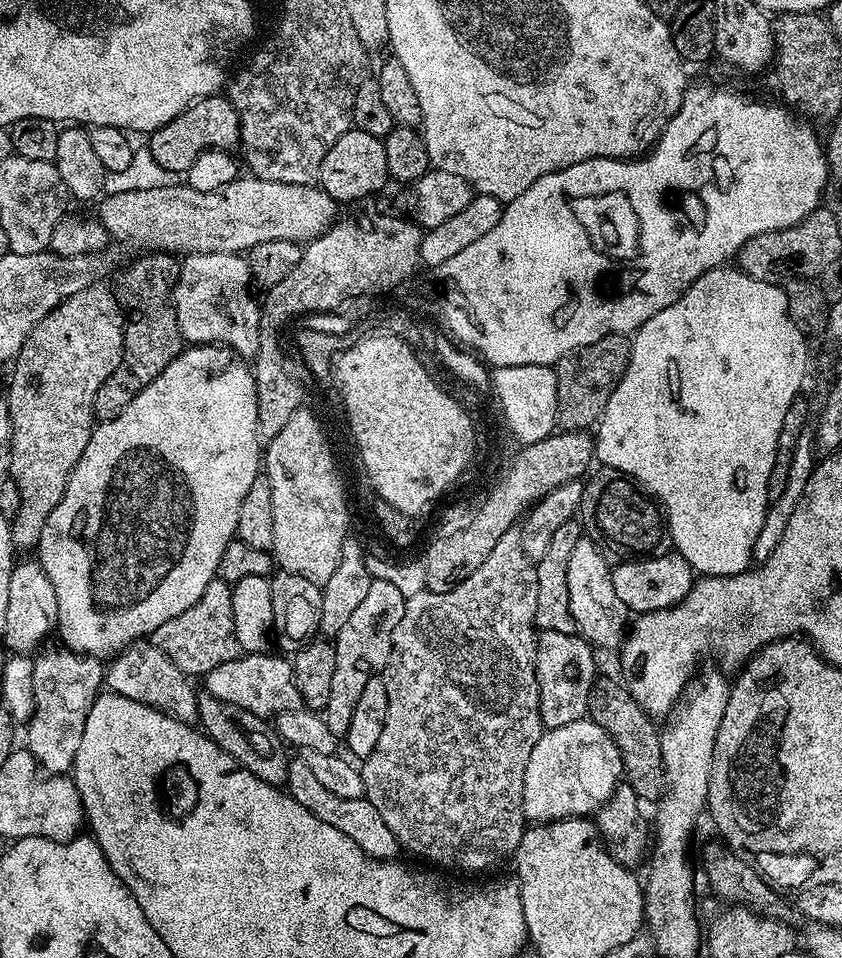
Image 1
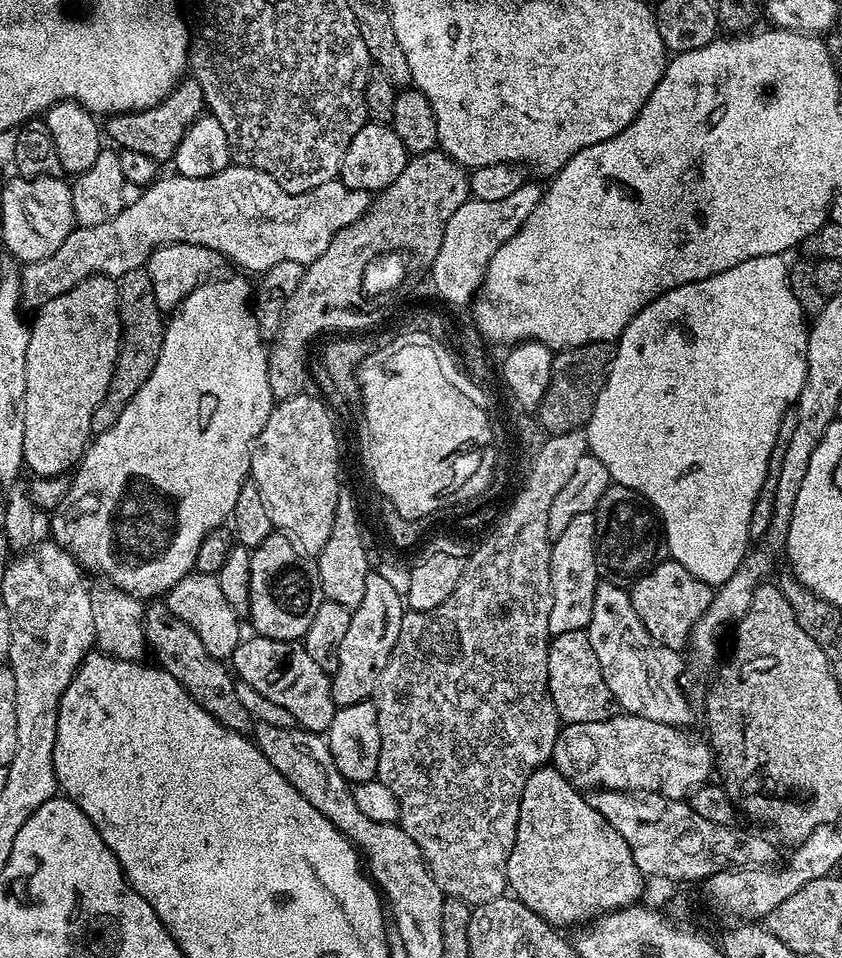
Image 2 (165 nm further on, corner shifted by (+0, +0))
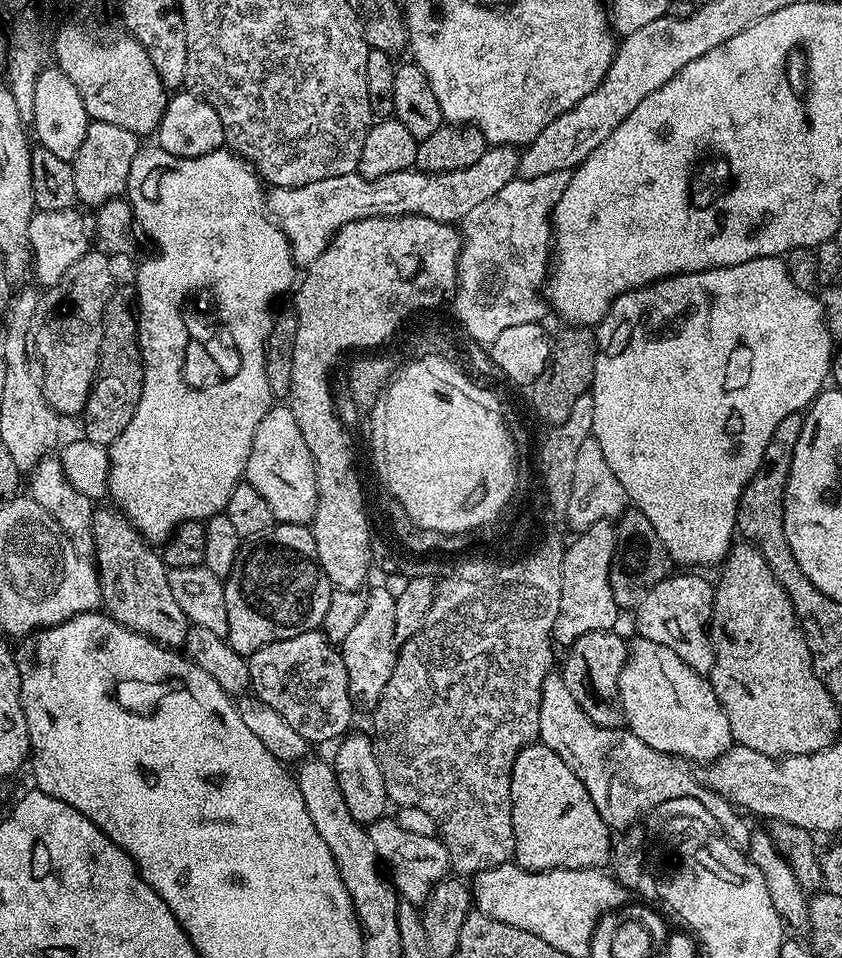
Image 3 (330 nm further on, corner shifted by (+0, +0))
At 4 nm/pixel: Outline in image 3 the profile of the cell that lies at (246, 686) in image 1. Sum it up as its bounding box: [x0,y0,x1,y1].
[247,630,354,746]

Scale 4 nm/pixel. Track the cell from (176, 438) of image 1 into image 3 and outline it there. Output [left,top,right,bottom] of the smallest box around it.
[108,146,298,546]

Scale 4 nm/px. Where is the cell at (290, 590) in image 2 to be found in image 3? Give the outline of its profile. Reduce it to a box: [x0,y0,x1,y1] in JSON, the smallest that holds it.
[224,523,333,658]

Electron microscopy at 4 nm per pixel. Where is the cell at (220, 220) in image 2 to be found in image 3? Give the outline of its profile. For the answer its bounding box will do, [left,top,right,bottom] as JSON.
[266,146,520,266]

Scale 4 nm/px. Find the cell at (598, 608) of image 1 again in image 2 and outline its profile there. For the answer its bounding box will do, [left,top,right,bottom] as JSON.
[586,582,692,729]

